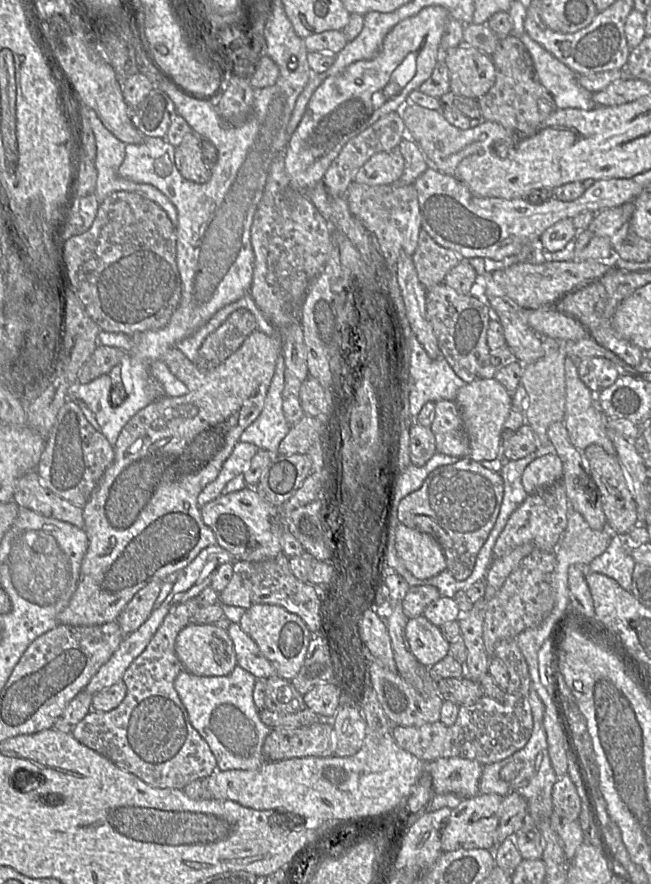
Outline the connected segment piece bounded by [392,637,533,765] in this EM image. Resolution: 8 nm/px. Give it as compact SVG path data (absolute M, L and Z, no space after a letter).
M517 637L499 641L494 649L494 657L504 662L509 673L503 701L483 695L473 704L461 705L457 719L451 726L440 721L421 726L393 726L392 736L398 746L423 761L460 757L475 760L482 765L501 761L522 749L531 737L533 717L529 703L531 677L517 644Z

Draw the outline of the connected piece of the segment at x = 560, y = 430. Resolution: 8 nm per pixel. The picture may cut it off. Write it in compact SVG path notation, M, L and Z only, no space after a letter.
M563 420L552 423L548 428L547 435L555 449L555 453L562 462L563 475L561 480L564 483L570 506L583 516L592 529L602 530L608 528L606 516L601 505L601 494L594 481L589 478L589 462L584 455L584 451L578 450L570 442Z

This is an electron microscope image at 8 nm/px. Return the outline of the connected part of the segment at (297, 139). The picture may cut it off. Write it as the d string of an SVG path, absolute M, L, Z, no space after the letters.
M441 6L425 7L416 15L395 25L385 36L381 49L374 58L356 61L322 82L312 94L307 110L290 136L285 150L285 170L294 189L304 192L314 187L323 180L328 167L350 139L381 117L394 111L401 112L409 93L431 76L437 60L441 58L440 40L450 19L449 12Z

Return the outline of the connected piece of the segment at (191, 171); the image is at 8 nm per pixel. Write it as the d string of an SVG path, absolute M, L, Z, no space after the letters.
M188 133L175 148L175 164L186 180L203 184L210 180L212 171L203 160L201 151L202 138L195 133Z

